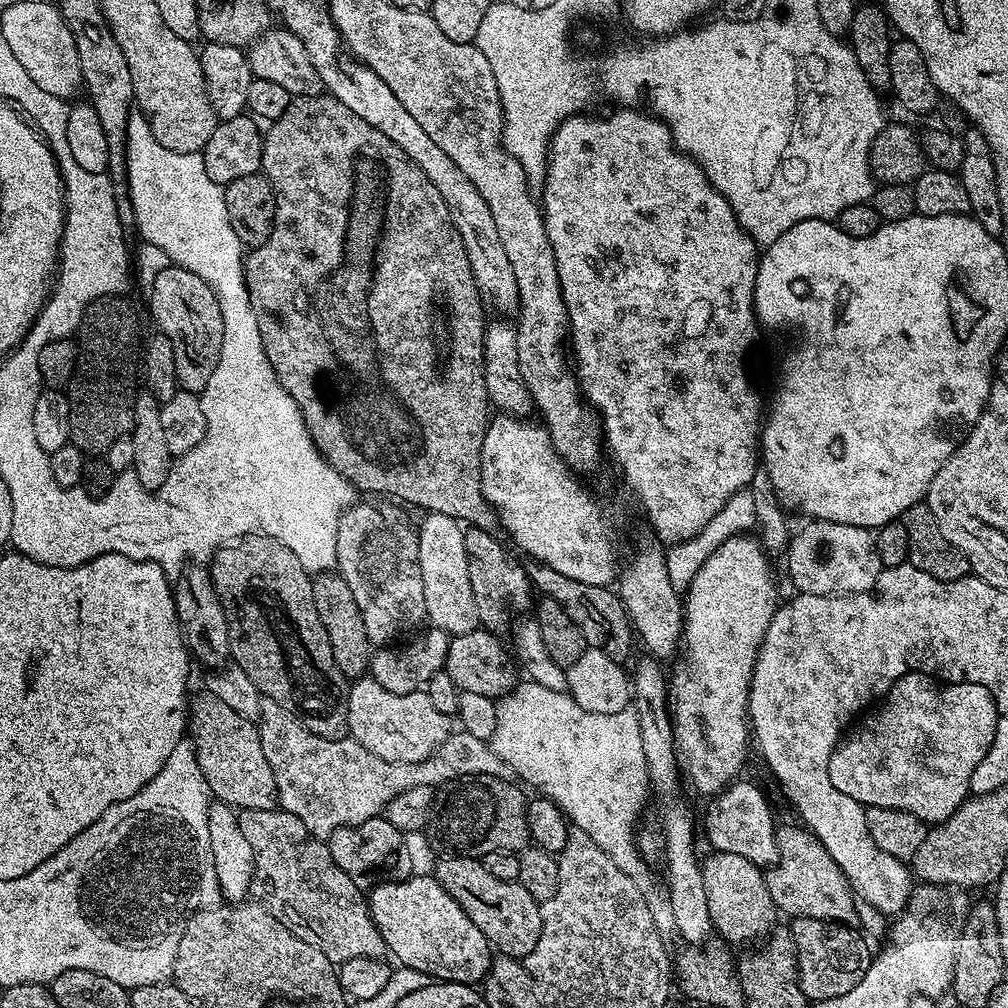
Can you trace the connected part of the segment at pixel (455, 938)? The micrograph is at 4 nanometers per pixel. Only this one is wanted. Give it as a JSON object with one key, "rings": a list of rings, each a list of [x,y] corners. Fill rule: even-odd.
{"rings":[[[413,874],[406,880],[376,885],[367,897],[368,909],[382,934],[384,947],[396,955],[396,964],[418,970],[433,981],[479,985],[490,970],[494,949],[486,934],[466,918],[466,910],[446,894],[435,875]]]}

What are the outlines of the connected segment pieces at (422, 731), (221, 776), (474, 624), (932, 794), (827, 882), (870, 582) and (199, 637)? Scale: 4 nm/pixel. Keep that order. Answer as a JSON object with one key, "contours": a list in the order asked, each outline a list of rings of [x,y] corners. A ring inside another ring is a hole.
{"contours":[[[[365,674],[348,689],[348,736],[386,762],[422,762],[450,735],[450,716],[435,707],[427,691],[392,694]]],[[[203,695],[191,701],[188,728],[209,793],[235,810],[270,810],[277,807],[274,770],[270,770],[266,754],[262,754],[259,727],[234,714],[216,696]]],[[[429,512],[423,518],[425,520],[418,524],[418,566],[422,566],[422,586],[426,590],[428,611],[434,616],[436,612],[435,627],[452,634],[481,627],[470,586],[465,529],[461,521],[437,512]]],[[[907,672],[902,678],[898,678],[893,682],[887,696],[883,697],[882,703],[876,707],[859,717],[856,723],[860,724],[853,723],[848,728],[843,733],[840,743],[836,745],[836,749],[832,751],[830,782],[834,782],[834,790],[842,790],[842,794],[846,794],[846,798],[854,798],[854,802],[863,804],[865,808],[886,806],[894,810],[906,810],[910,814],[922,818],[925,824],[929,826],[942,823],[946,818],[950,818],[950,814],[954,814],[954,810],[958,810],[960,803],[969,799],[972,792],[970,778],[974,778],[974,770],[978,770],[978,762],[982,762],[982,758],[986,758],[986,754],[994,742],[994,734],[998,726],[998,714],[990,690],[986,690],[986,686],[981,684],[949,684],[930,677],[924,672]]],[[[780,826],[776,829],[778,858],[766,872],[774,906],[783,915],[785,912],[788,918],[801,916],[828,920],[831,924],[859,925],[858,898],[838,862],[830,858],[830,854],[813,832],[803,826],[795,827]]],[[[809,519],[800,533],[788,541],[786,559],[788,559],[788,576],[796,587],[797,593],[822,594],[823,596],[842,596],[849,592],[870,592],[878,582],[878,574],[885,569],[878,558],[876,537],[867,528],[846,526],[842,522],[826,522]]],[[[187,565],[181,576],[173,585],[176,613],[180,628],[183,630],[184,641],[191,655],[196,657],[210,670],[223,667],[231,657],[229,650],[229,626],[221,600],[213,586],[211,571],[204,565]]]]}

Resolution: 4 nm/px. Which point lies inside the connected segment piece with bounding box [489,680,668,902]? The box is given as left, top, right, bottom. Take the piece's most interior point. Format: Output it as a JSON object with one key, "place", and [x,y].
{"place":[592,765]}

